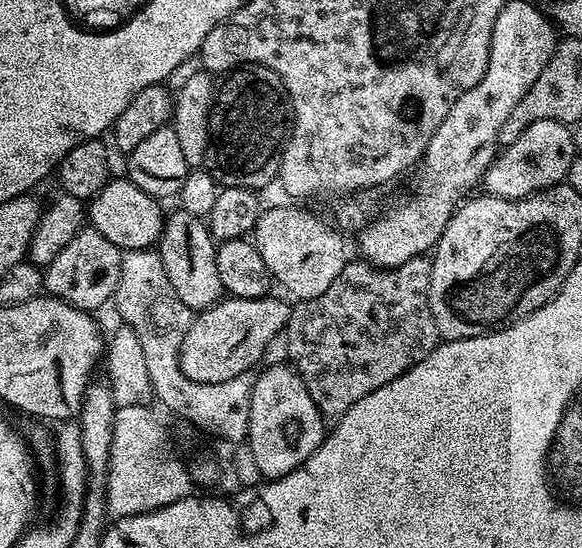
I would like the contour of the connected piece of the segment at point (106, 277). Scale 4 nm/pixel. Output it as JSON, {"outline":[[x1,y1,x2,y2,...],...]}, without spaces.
{"outline":[[84,227,77,235,73,235,70,243,61,250,61,255,57,255,57,259,53,259,53,263,49,263,42,270,43,289,50,296,59,297,73,307,96,311,106,301,108,304,114,298,122,262,121,250,109,243,109,239,101,235,101,231]]}

